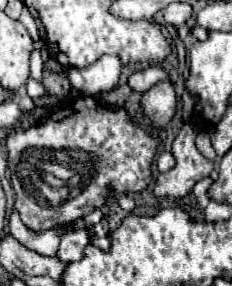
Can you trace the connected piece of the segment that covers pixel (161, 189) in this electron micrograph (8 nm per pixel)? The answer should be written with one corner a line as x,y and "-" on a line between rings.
185,123
174,139
171,153
176,159
174,169
158,176
153,190
157,197
169,197
175,200
184,198
192,187
210,175
214,163
206,159
196,148
196,132

